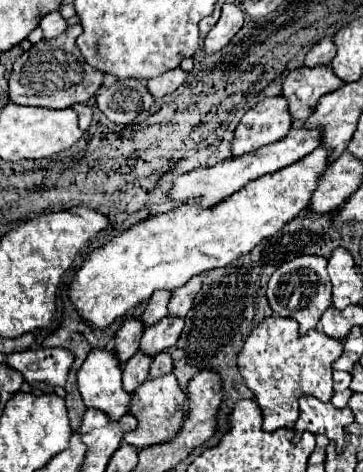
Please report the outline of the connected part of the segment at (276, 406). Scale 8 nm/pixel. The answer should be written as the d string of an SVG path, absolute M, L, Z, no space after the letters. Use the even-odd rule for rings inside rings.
M267 317L263 323L259 323L251 335L245 339L243 349L237 355L237 365L243 375L245 385L253 391L257 405L263 411L263 429L265 431L275 431L281 427L293 427L295 419L299 415L299 405L297 399L305 395L315 395L319 401L329 401L333 395L333 379L331 379L331 363L341 355L343 345L337 339L329 339L317 329L311 329L305 335L299 335L299 325L291 317Z

